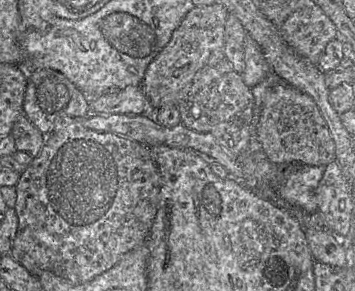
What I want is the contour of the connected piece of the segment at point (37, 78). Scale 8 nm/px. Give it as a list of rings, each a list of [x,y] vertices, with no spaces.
[[[41,69],[28,73],[28,82],[23,102],[23,114],[44,135],[48,135],[55,120],[60,116],[83,119],[89,115],[90,100],[62,73]]]

